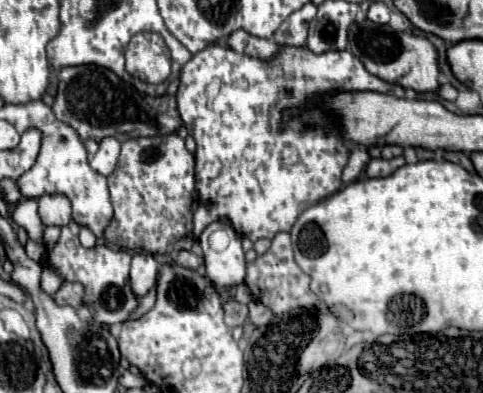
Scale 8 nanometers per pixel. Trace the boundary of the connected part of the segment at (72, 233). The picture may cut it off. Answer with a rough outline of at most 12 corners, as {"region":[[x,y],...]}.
{"region":[[79,224],[61,228],[43,264],[85,288],[95,324],[125,322],[137,298],[131,254],[83,248]]}

